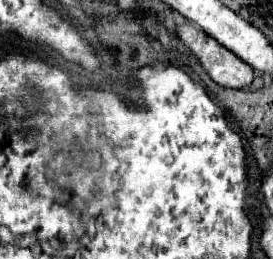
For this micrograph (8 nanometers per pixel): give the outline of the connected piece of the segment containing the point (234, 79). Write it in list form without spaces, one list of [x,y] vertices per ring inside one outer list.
[[[186,21],[184,25],[178,25],[176,33],[190,53],[198,57],[214,83],[230,89],[244,89],[252,83],[252,67],[230,53],[230,49],[224,49],[216,39],[208,37],[194,23]]]

